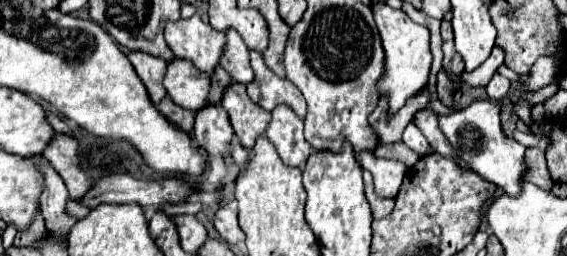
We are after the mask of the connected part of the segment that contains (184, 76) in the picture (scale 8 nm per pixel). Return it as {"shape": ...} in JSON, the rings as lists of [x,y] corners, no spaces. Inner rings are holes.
{"shape":[[[174,59],[166,67],[164,89],[184,109],[198,111],[208,103],[210,75],[198,71],[186,59]]]}

